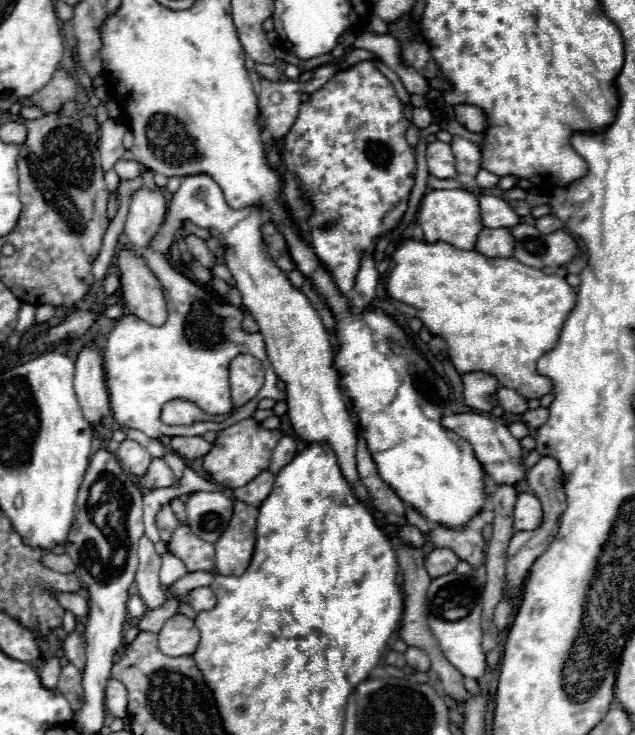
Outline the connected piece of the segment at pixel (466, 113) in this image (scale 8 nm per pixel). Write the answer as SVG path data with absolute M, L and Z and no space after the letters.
M458 104L454 110L456 110L456 120L470 132L484 132L490 126L486 112L478 106Z

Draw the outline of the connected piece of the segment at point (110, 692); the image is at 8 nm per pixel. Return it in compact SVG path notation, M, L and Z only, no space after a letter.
M110 680L106 686L106 708L118 718L126 718L126 704L128 704L128 690L122 682Z

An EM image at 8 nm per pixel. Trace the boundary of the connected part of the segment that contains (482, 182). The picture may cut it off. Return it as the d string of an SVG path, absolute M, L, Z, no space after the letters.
M480 170L478 172L478 176L476 176L476 182L478 182L478 186L480 188L496 188L498 186L498 182L500 182L500 178L496 176L496 174L492 174L492 172L488 172L488 170Z

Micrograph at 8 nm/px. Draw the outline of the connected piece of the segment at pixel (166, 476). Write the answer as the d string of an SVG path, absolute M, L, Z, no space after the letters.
M154 458L146 470L146 474L138 476L138 484L146 490L160 488L160 486L174 486L174 474L162 458Z

